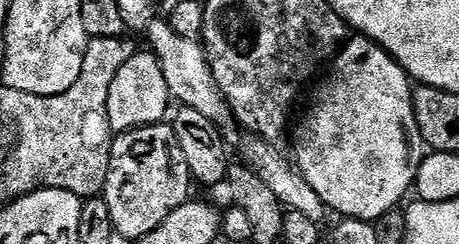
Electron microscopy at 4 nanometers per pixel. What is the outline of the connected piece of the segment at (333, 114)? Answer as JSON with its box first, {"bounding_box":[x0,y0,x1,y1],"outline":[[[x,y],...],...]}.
{"bounding_box":[293,35,422,222],"outline":[[[353,35],[342,45],[340,53],[333,58],[331,62],[333,70],[329,73],[329,78],[321,85],[321,90],[317,93],[317,102],[313,105],[313,110],[301,121],[301,126],[297,129],[297,134],[293,137],[293,155],[295,168],[301,177],[311,185],[311,190],[319,195],[324,205],[329,211],[341,213],[342,218],[354,217],[360,221],[375,222],[384,215],[385,212],[396,210],[404,199],[405,192],[414,188],[414,181],[417,178],[417,169],[419,164],[419,154],[417,155],[417,145],[422,144],[421,132],[417,130],[415,123],[415,111],[413,110],[413,90],[411,78],[405,72],[405,68],[392,57],[392,55],[383,47],[376,45],[370,37]]]}

